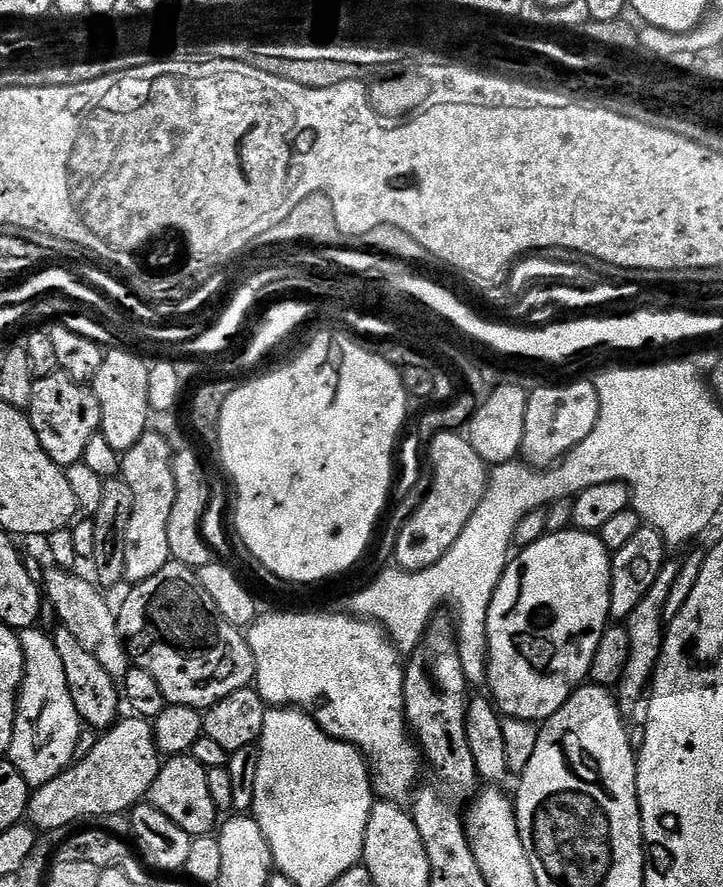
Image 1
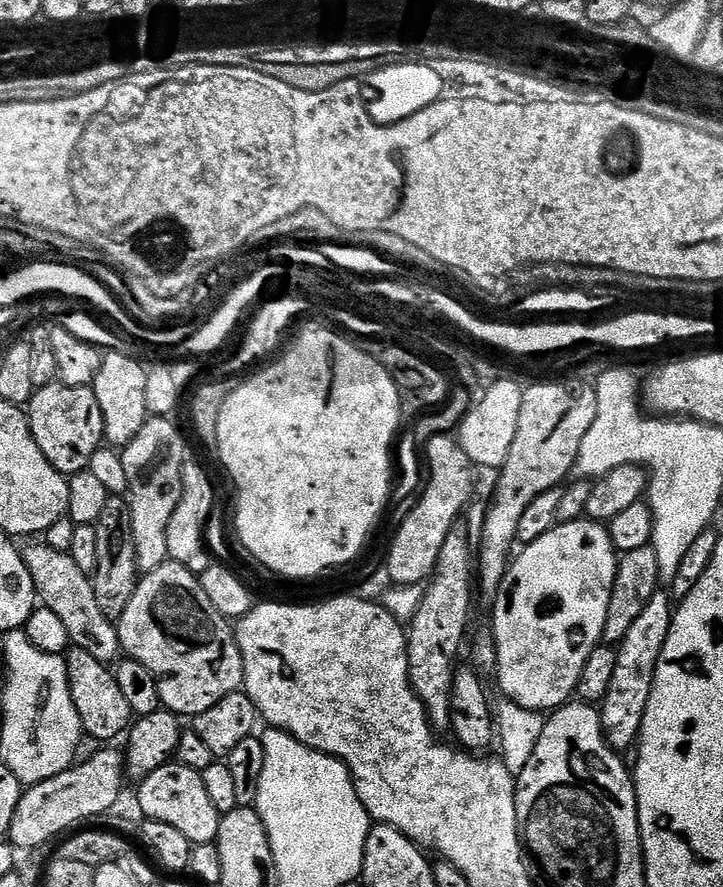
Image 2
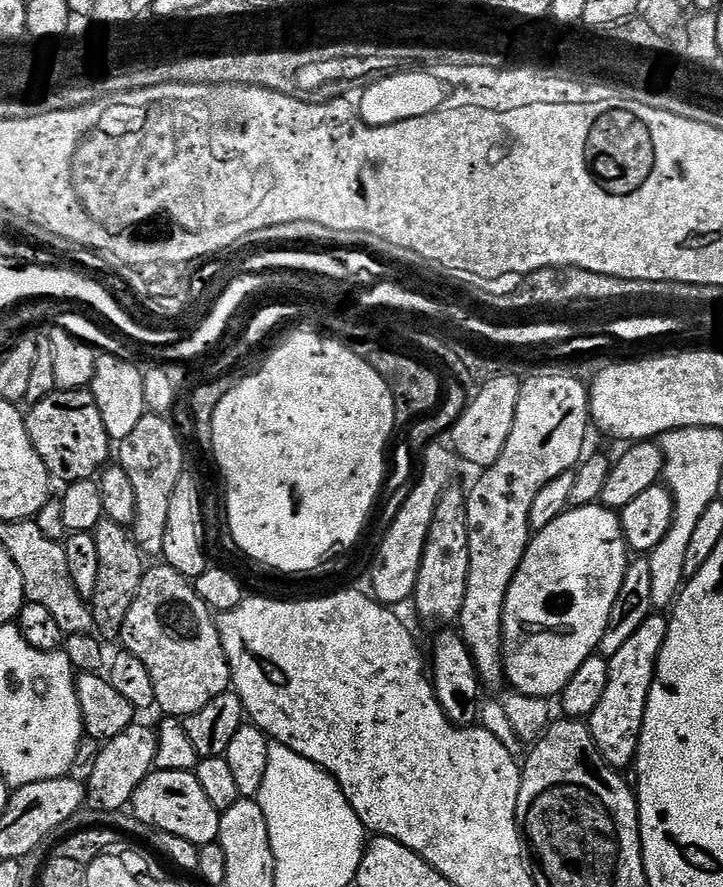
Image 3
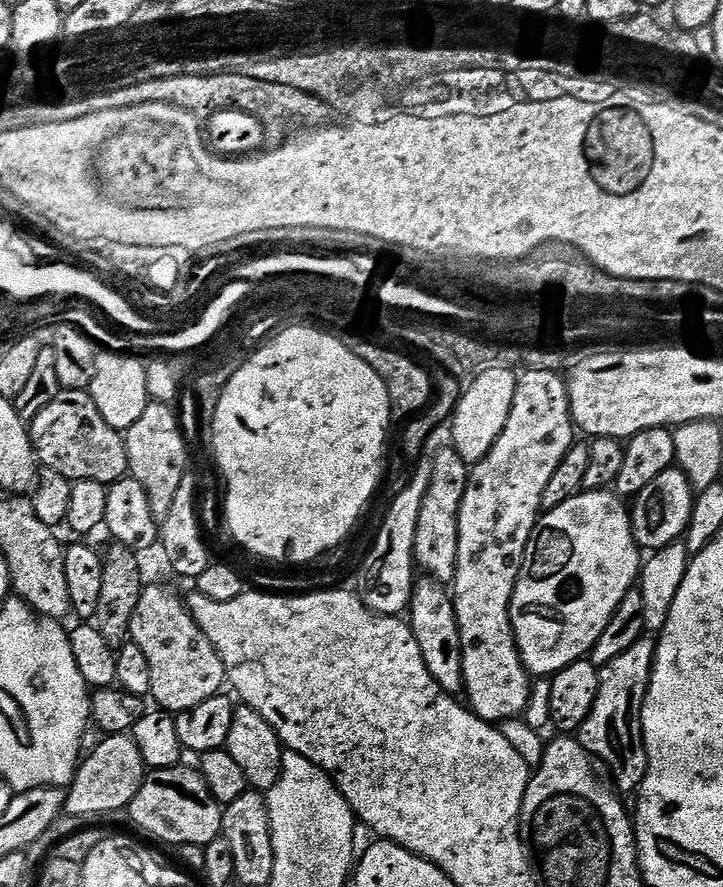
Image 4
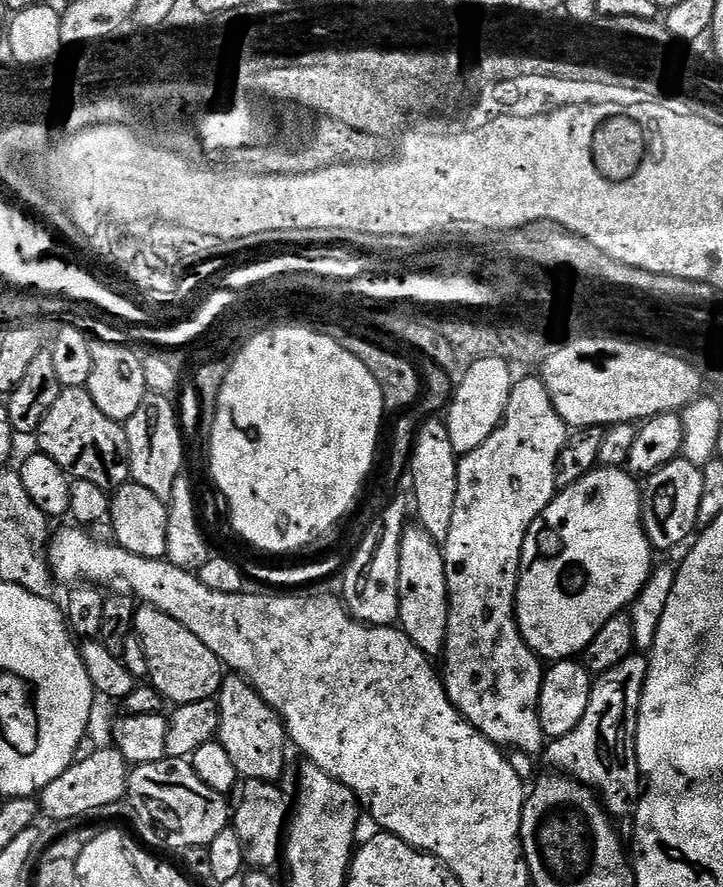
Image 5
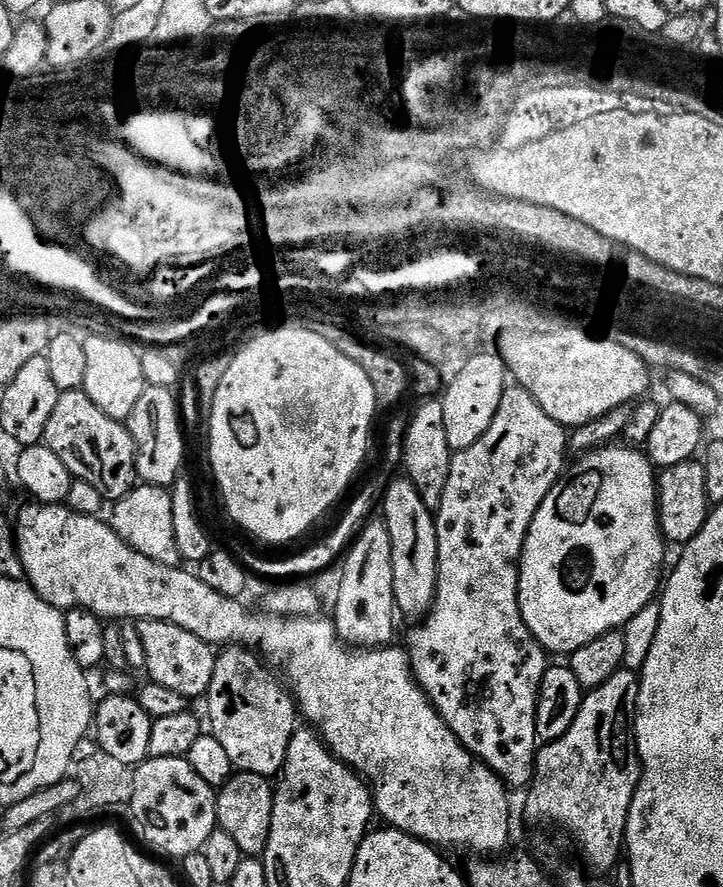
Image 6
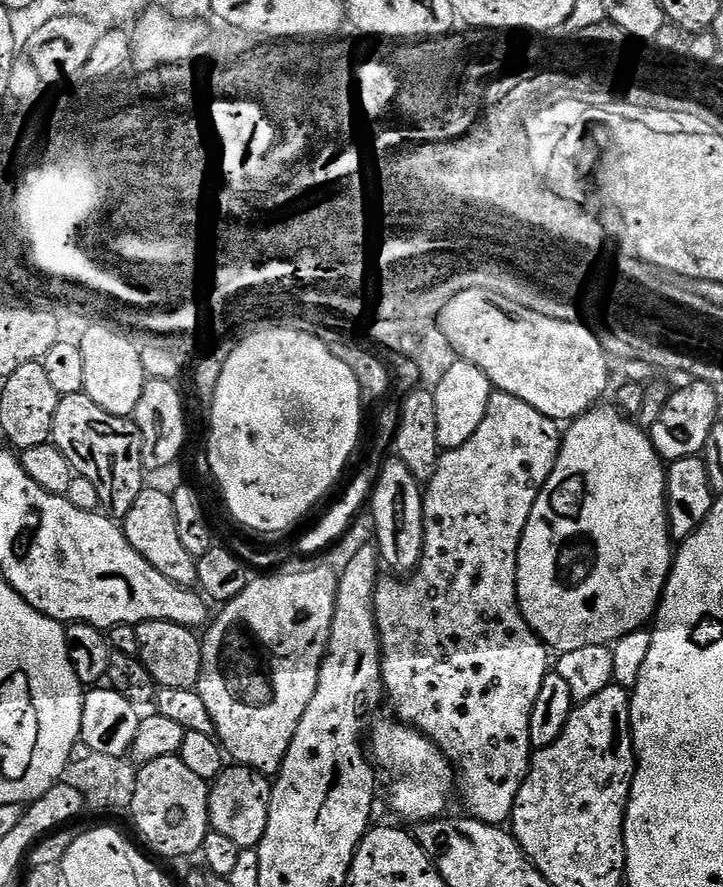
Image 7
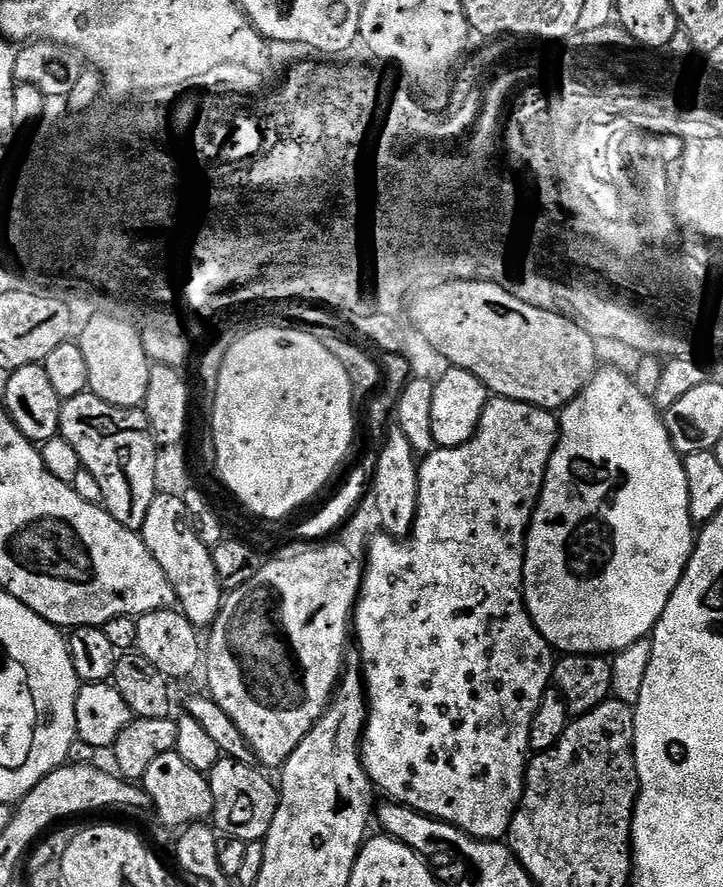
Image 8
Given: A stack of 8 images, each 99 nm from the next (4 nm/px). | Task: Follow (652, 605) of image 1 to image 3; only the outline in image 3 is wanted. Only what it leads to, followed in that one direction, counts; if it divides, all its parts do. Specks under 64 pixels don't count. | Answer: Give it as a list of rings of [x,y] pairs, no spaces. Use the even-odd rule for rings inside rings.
[[[656,614],[642,622],[630,639],[621,646],[618,654],[607,657],[608,681],[602,690],[602,702],[587,717],[586,723],[596,743],[596,751],[614,769],[624,770],[636,758],[636,747],[640,741],[642,722],[646,714],[646,702],[652,680],[656,676],[656,659],[666,642],[668,620]]]

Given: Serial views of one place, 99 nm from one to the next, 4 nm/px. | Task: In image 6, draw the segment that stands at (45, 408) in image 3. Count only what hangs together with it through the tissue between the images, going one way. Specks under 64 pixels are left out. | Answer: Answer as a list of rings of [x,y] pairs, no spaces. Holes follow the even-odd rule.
[[[83,390],[61,392],[50,422],[46,422],[43,443],[48,445],[70,470],[73,478],[90,482],[103,494],[105,501],[121,500],[137,487],[136,443],[121,421],[110,418],[90,402]]]

